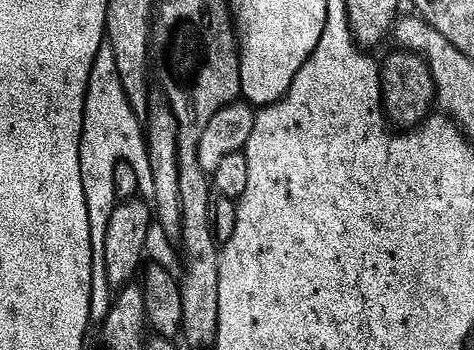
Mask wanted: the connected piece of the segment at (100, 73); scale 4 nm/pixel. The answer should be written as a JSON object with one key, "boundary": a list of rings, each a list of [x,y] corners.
{"boundary":[[[103,42],[100,46],[100,54],[96,54],[90,85],[86,91],[84,126],[80,142],[80,174],[84,178],[84,198],[88,198],[88,214],[92,222],[94,281],[90,322],[94,326],[101,326],[106,321],[112,303],[108,270],[104,268],[104,238],[108,234],[108,221],[112,219],[112,214],[120,203],[116,196],[115,169],[116,164],[121,160],[131,163],[138,173],[149,173],[150,155],[146,149],[143,121],[132,110],[132,102],[124,92],[124,82],[120,80],[120,70],[116,68],[116,57],[112,54],[112,46]]]}

